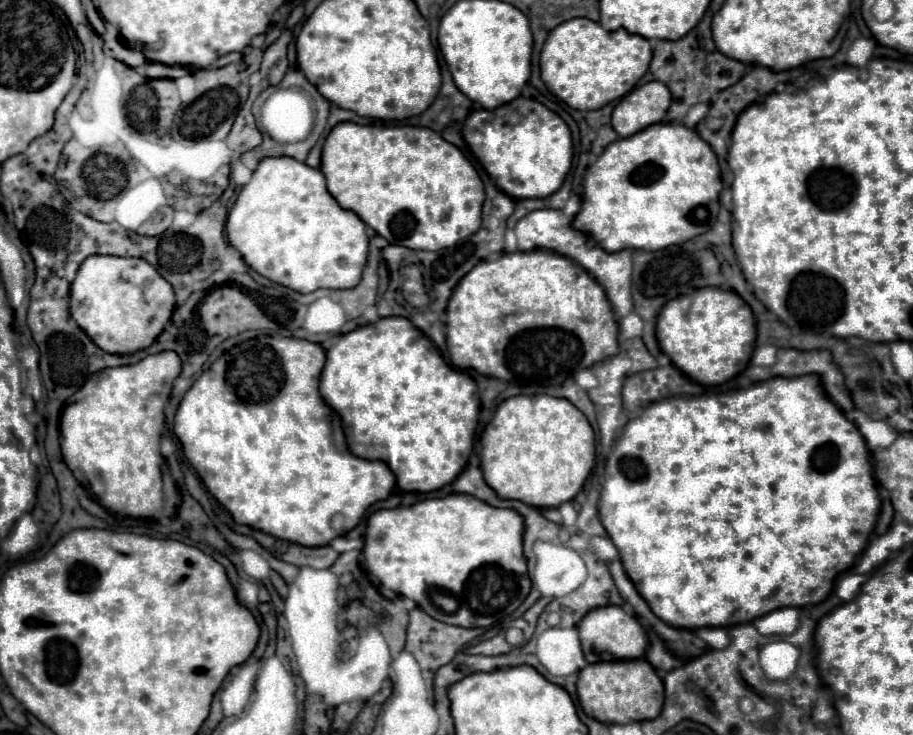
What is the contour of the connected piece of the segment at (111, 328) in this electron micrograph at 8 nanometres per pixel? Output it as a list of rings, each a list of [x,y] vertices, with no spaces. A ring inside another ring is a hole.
[[[89,256],[71,284],[71,318],[87,332],[87,336],[109,354],[133,354],[155,342],[171,318],[175,294],[171,284],[143,258],[119,256]]]

